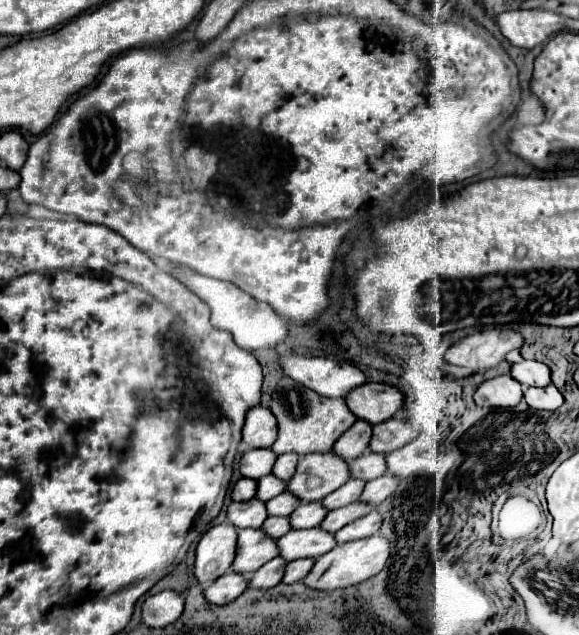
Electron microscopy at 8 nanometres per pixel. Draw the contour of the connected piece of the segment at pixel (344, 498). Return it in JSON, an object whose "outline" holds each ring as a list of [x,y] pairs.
{"outline":[[[350,478],[344,486],[340,486],[338,490],[334,490],[332,494],[328,494],[322,504],[328,508],[328,510],[336,510],[336,508],[342,508],[350,502],[356,502],[358,496],[362,494],[362,488],[364,488],[364,482],[362,480],[354,480]]]}

